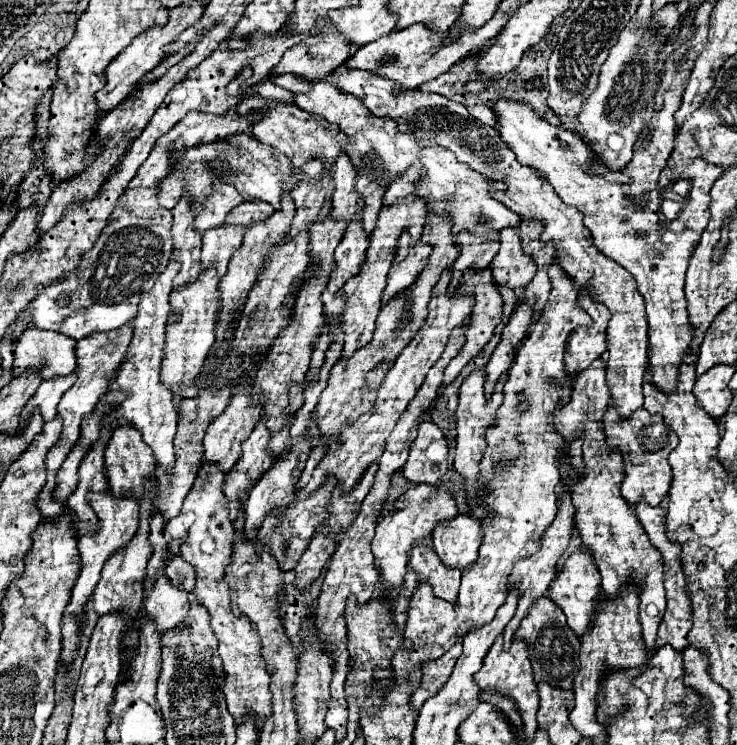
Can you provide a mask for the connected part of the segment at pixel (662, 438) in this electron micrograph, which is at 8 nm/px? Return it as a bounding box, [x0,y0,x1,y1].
[604,405,678,507]

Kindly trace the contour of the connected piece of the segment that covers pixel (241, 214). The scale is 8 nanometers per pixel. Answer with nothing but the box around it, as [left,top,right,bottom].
[226,201,272,227]

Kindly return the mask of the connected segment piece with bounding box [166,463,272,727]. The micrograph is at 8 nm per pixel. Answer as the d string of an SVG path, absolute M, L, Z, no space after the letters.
M200 463L200 471L196 473L196 483L192 491L184 499L184 507L180 515L168 521L166 535L170 539L182 539L180 557L190 563L196 571L196 585L192 589L194 599L208 609L212 631L218 639L218 653L222 657L224 667L224 697L228 703L228 711L240 723L240 717L248 711L256 715L256 727L262 727L262 719L272 713L272 693L268 689L270 675L264 669L264 661L260 657L260 637L252 627L246 615L234 615L230 609L230 593L224 583L224 567L228 565L228 555L232 553L234 527L228 515L228 499L224 495L224 479L226 473L216 471L210 463Z

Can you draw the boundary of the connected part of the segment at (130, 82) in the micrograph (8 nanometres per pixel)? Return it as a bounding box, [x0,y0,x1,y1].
[96,7,202,113]

